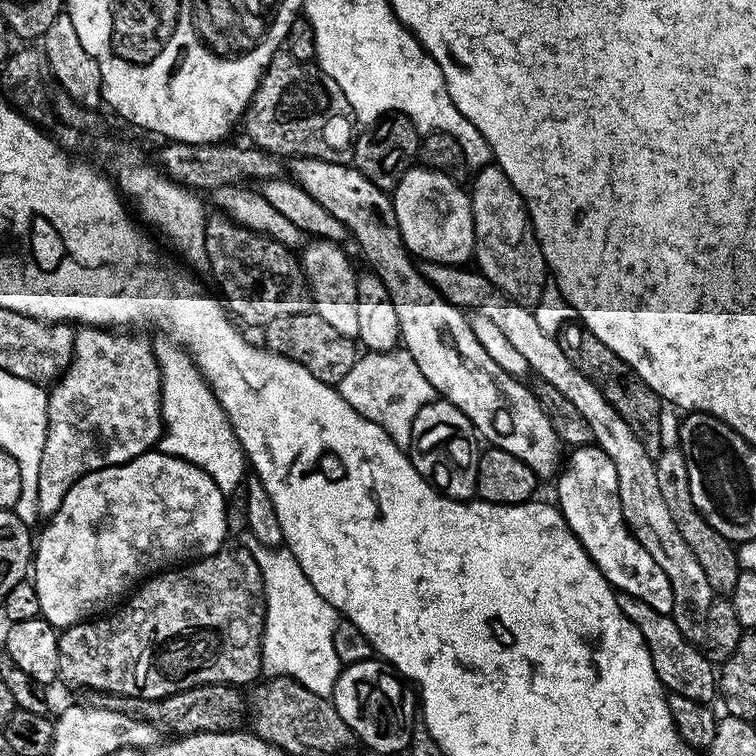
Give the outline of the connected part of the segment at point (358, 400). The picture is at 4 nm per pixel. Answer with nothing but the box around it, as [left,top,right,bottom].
[338,350,434,449]

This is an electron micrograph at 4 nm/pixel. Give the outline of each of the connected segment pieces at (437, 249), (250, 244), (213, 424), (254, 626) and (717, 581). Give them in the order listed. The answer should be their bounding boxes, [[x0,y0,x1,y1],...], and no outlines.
[[391,166,476,265],[204,210,313,326],[155,342,246,494],[58,546,264,702],[655,447,742,594]]

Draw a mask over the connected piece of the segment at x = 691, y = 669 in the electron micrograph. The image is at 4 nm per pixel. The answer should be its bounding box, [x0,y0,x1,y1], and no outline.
[616,592,718,702]

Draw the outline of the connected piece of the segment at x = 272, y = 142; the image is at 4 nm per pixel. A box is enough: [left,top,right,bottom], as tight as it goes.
[242,50,354,160]

